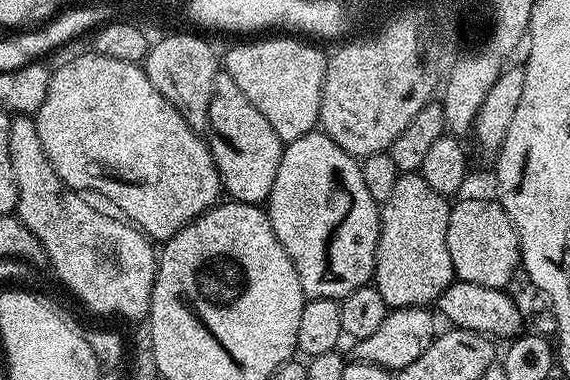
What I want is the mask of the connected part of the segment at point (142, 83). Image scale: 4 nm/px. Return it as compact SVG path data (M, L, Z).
M87 54L52 71L50 89L46 89L46 99L34 116L42 149L67 187L81 193L93 191L109 199L117 207L115 210L149 239L166 241L191 219L216 206L222 195L220 170L216 168L207 142L192 131L182 113L150 85L150 77L146 77L141 64Z

